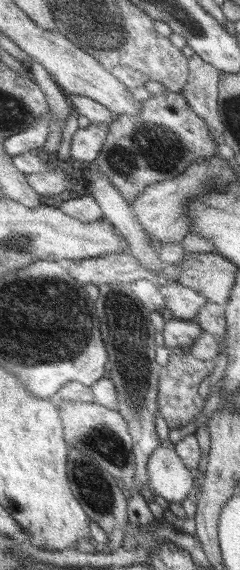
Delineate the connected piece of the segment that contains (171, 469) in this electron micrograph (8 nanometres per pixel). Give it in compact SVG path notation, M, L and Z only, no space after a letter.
M157 447L146 461L146 484L151 493L168 503L180 503L192 489L193 473L186 470L173 450Z

